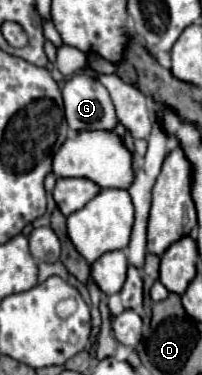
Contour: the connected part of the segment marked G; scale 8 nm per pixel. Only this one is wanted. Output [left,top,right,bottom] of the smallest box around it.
[64,73,118,131]

